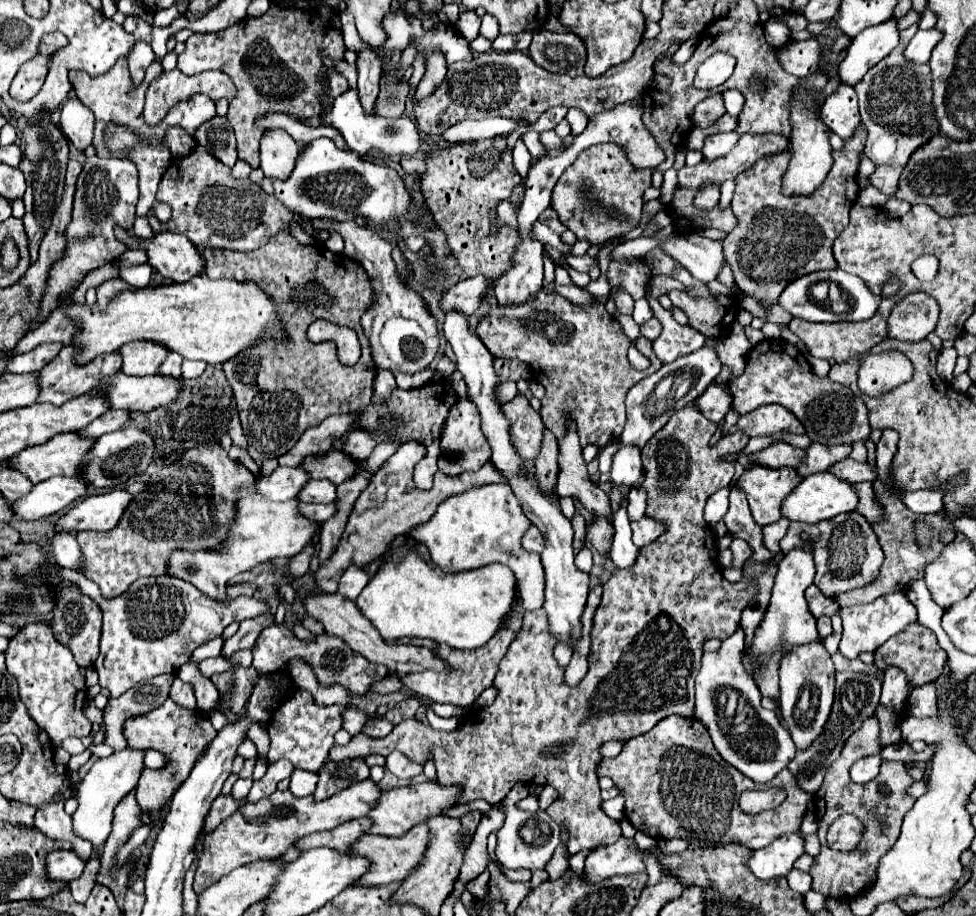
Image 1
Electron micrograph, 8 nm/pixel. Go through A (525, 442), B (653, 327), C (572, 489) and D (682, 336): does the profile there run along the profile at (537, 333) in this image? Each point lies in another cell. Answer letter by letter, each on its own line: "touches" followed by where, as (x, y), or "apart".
A: touches (542, 420)
B: touches (646, 338)
C: touches (576, 429)
D: touches (656, 354)

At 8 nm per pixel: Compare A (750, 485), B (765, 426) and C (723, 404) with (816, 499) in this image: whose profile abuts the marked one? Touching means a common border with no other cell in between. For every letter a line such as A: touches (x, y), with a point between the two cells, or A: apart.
A: touches (785, 497)
B: apart
C: apart

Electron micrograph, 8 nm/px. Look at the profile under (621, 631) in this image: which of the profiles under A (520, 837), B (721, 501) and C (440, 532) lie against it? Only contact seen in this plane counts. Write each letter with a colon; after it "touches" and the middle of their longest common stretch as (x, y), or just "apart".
A: touches (514, 785)
B: touches (705, 505)
C: touches (533, 610)

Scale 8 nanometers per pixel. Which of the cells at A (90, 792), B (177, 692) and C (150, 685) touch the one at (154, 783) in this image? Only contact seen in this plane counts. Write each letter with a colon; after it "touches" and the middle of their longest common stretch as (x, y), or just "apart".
A: touches (136, 747)
B: touches (180, 706)
C: touches (137, 715)

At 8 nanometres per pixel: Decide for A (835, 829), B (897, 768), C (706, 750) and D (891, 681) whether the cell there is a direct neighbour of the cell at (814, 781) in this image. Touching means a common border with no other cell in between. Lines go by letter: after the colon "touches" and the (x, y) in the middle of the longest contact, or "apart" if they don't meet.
A: apart
B: touches (843, 747)
C: touches (797, 783)
D: touches (881, 689)

